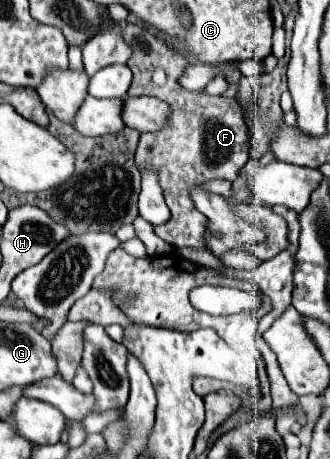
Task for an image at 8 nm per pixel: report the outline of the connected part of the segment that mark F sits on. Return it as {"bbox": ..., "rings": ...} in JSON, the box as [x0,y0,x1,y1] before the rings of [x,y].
{"bbox":[120,23,250,249],"rings":[[[120,23],[122,37],[134,49],[134,55],[128,67],[134,73],[128,95],[148,95],[162,99],[170,105],[170,123],[152,133],[140,133],[136,165],[142,169],[144,165],[154,167],[160,173],[160,185],[164,191],[164,199],[172,217],[164,225],[156,225],[154,233],[164,239],[168,245],[182,249],[208,249],[206,247],[206,217],[194,215],[194,205],[190,205],[188,189],[192,185],[212,181],[212,179],[228,179],[234,181],[240,169],[250,159],[250,131],[244,121],[242,107],[236,99],[210,97],[202,91],[190,93],[178,85],[178,77],[186,69],[188,61],[180,53],[176,53],[170,45],[162,43],[148,29],[132,23]]]}

